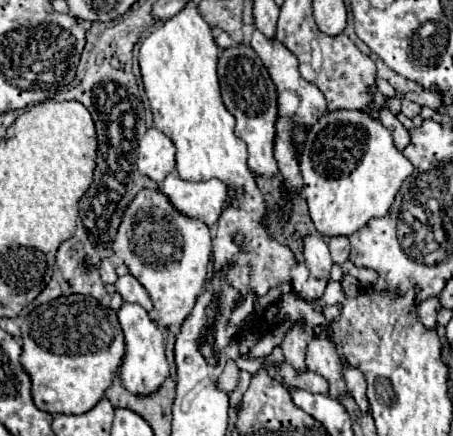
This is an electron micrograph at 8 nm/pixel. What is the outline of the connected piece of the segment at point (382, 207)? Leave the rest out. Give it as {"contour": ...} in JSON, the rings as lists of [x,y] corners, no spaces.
{"contour":[[[368,103],[366,109],[336,109],[324,113],[310,129],[300,151],[300,171],[304,175],[302,195],[308,203],[310,219],[320,235],[352,235],[374,217],[384,217],[394,203],[394,197],[412,173],[412,163],[396,149],[392,133],[380,123],[380,109]]]}

